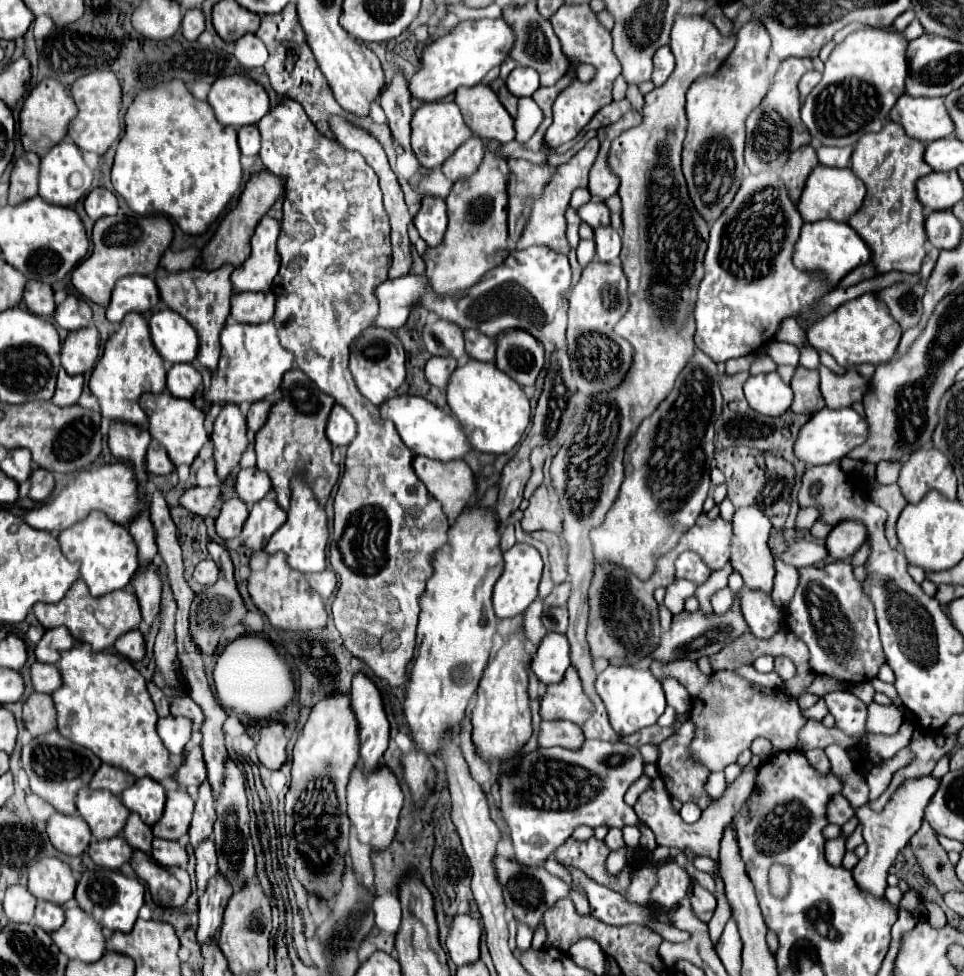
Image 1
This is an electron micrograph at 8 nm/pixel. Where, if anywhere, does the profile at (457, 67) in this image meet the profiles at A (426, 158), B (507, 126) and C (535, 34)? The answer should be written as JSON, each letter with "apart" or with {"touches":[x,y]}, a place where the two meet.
{"A":{"touches":[435,100]},"B":{"touches":[467,86]},"C":{"touches":[513,32]}}

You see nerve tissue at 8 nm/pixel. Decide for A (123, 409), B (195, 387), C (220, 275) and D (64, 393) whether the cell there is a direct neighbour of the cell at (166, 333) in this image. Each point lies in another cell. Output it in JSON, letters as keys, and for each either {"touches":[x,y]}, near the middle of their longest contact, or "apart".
{"A":{"touches":[153,345]},"B":{"touches":[179,362]},"C":{"touches":[189,325]},"D":"apart"}

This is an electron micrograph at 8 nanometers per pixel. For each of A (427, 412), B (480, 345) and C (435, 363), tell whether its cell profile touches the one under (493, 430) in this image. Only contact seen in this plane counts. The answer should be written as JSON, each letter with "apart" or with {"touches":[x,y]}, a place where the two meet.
{"A":{"touches":[462,428]},"B":{"touches":[482,361]},"C":{"touches":[449,378]}}

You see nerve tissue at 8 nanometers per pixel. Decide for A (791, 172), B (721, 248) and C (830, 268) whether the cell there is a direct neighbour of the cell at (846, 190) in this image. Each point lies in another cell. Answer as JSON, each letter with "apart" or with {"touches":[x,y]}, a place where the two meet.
{"A":{"touches":[809,173]},"B":{"touches":[800,213]},"C":{"touches":[826,219]}}

